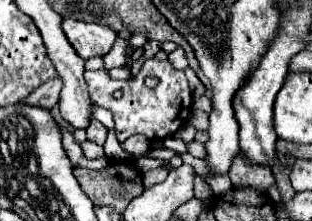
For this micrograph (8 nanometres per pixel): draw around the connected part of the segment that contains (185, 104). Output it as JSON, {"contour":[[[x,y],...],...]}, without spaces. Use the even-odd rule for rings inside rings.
{"contour":[[[147,59],[141,67],[141,71],[137,73],[137,77],[127,79],[127,81],[115,81],[111,79],[105,69],[101,71],[85,71],[85,81],[89,85],[89,97],[95,105],[101,105],[105,109],[109,109],[113,113],[115,119],[115,133],[117,139],[123,143],[127,137],[135,135],[135,133],[143,133],[149,141],[155,139],[165,139],[173,133],[177,133],[189,119],[191,115],[191,89],[185,77],[185,71],[175,69],[169,61],[159,61],[159,59]],[[147,75],[155,75],[159,77],[159,85],[155,89],[147,89],[143,85]],[[121,89],[123,97],[115,99],[113,91]]]}

